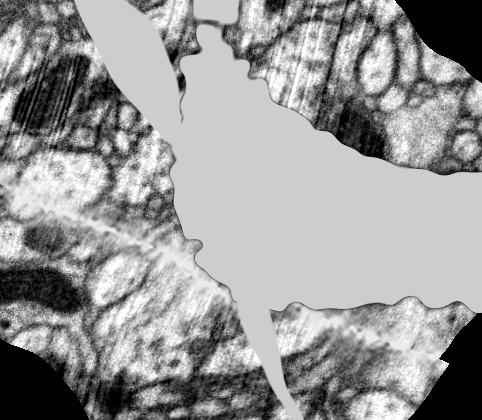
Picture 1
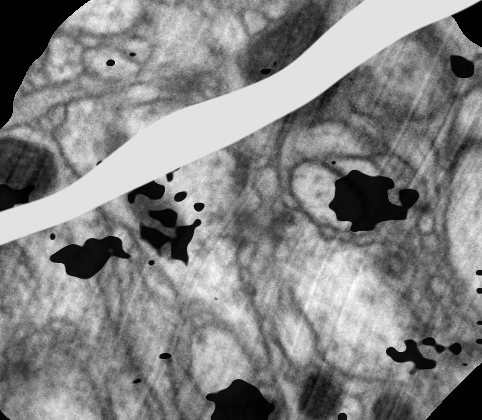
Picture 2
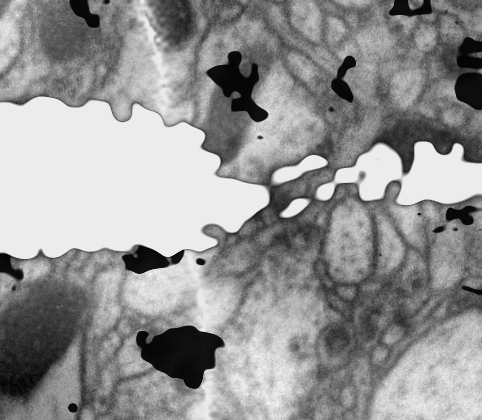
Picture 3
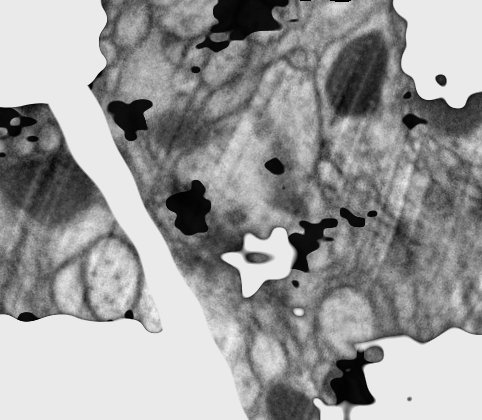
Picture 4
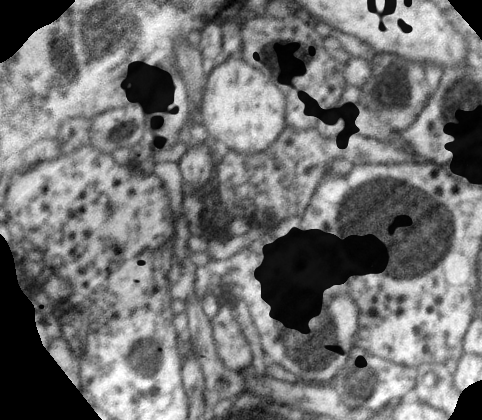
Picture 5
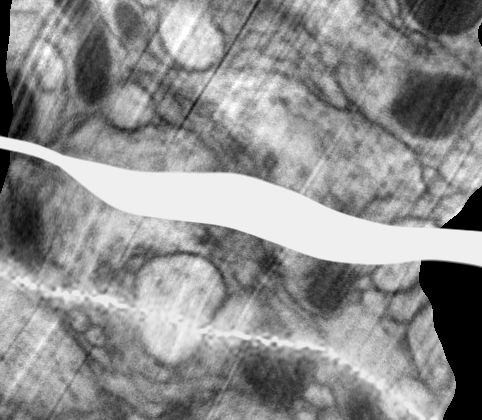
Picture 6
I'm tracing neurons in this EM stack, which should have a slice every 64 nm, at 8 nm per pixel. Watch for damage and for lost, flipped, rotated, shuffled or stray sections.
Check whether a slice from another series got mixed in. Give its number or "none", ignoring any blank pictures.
5

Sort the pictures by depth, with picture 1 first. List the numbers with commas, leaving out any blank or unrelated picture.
1, 6, 4, 2, 3

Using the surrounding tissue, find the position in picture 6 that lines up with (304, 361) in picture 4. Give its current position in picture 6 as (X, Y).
(141, 68)

